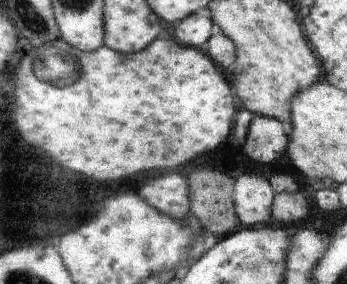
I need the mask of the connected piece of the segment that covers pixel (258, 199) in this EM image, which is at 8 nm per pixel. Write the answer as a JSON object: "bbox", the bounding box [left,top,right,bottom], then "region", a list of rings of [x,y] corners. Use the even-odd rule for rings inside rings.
{"bbox":[236,174,273,227],"region":[[[243,174],[236,182],[236,210],[245,227],[271,222],[273,188],[261,176]]]}

